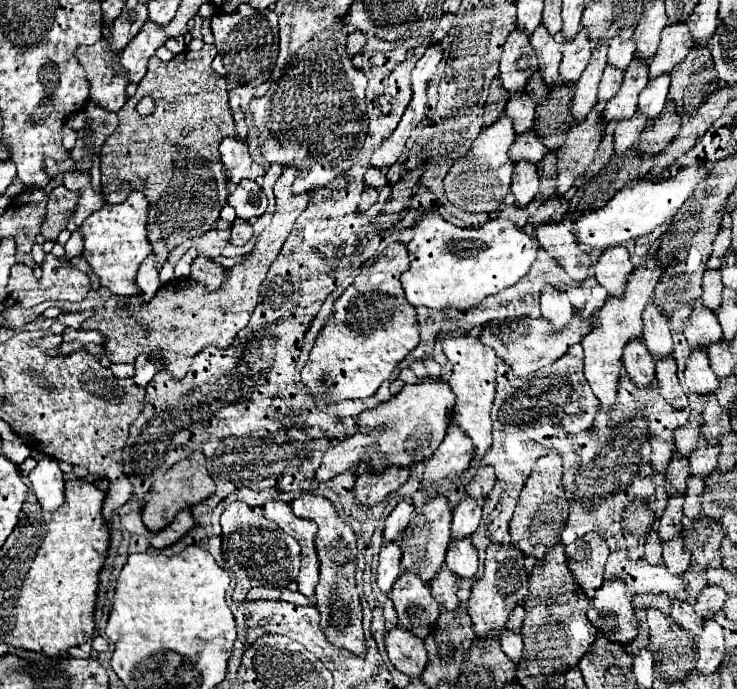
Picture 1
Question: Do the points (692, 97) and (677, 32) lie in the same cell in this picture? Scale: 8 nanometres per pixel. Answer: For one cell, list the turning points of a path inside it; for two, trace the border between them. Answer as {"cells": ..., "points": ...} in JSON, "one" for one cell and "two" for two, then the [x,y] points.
{"cells":"two","points":[[670,73],[672,72],[672,69],[676,65],[678,65],[678,63],[681,63],[684,60],[684,57],[688,56],[690,49],[695,44]]}

